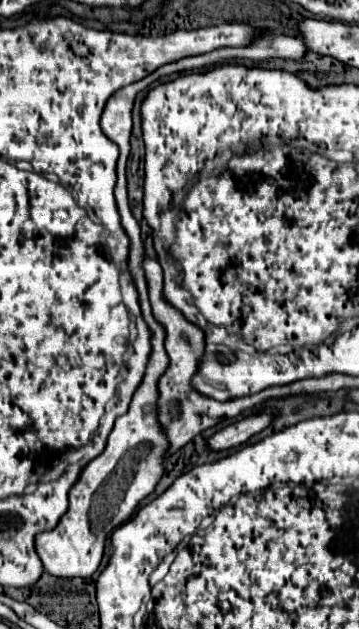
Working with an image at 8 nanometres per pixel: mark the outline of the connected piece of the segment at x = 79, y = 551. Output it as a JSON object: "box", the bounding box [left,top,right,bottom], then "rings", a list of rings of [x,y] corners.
{"box":[34,35,306,579],"rings":[[[270,35],[270,39],[264,39],[258,43],[248,43],[246,47],[220,47],[218,51],[210,51],[204,55],[194,55],[194,57],[186,57],[186,59],[178,59],[172,63],[166,63],[162,67],[158,67],[154,73],[146,75],[144,79],[126,85],[122,89],[118,89],[110,101],[104,107],[102,119],[100,119],[100,127],[104,131],[104,135],[114,141],[120,149],[120,157],[116,163],[116,171],[118,171],[118,181],[114,187],[114,197],[116,197],[116,207],[120,213],[120,223],[124,233],[130,239],[130,253],[128,253],[128,273],[136,285],[138,291],[138,301],[140,301],[140,309],[142,309],[142,317],[146,321],[146,325],[150,327],[150,343],[152,343],[152,353],[146,365],[146,373],[142,377],[142,383],[138,385],[138,391],[134,391],[132,403],[126,411],[126,415],[122,415],[120,419],[116,419],[114,429],[108,435],[106,441],[106,449],[102,455],[98,455],[96,459],[92,459],[84,469],[82,475],[78,477],[78,483],[74,483],[74,487],[70,489],[70,507],[66,511],[66,515],[58,521],[58,525],[50,531],[38,533],[34,539],[36,545],[36,553],[44,565],[44,571],[48,571],[50,575],[56,577],[82,577],[88,579],[94,575],[94,571],[100,567],[102,555],[104,555],[104,543],[108,533],[112,533],[122,521],[126,521],[132,511],[136,509],[138,501],[142,501],[144,497],[148,497],[156,483],[160,481],[162,473],[164,473],[164,453],[168,449],[168,441],[164,437],[162,427],[156,421],[156,401],[158,401],[158,379],[162,377],[162,373],[168,367],[168,355],[164,351],[164,327],[160,323],[156,323],[156,319],[152,317],[150,311],[150,303],[148,303],[148,289],[146,289],[146,279],[144,279],[144,271],[142,271],[142,259],[144,259],[144,247],[140,241],[140,225],[136,223],[136,219],[132,217],[132,211],[128,207],[128,193],[126,193],[126,159],[130,153],[130,131],[132,131],[132,105],[134,105],[134,97],[144,91],[148,85],[152,85],[158,77],[164,75],[174,75],[174,73],[186,73],[186,71],[196,71],[202,67],[210,67],[222,61],[230,61],[230,59],[252,59],[252,61],[266,61],[266,59],[302,59],[306,53],[306,45],[298,39],[298,37],[288,37],[288,35]]]}

